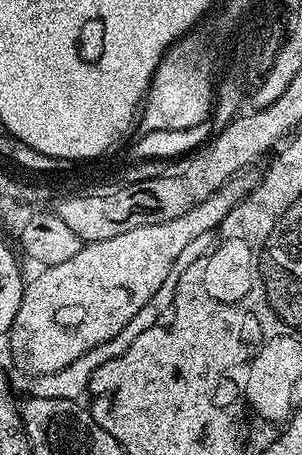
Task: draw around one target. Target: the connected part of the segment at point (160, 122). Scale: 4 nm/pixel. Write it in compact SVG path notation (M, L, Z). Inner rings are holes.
M178 41L165 52L159 61L149 91L139 111L139 127L144 133L160 131L182 131L206 122L214 114L215 77L205 51L188 47L185 41Z

